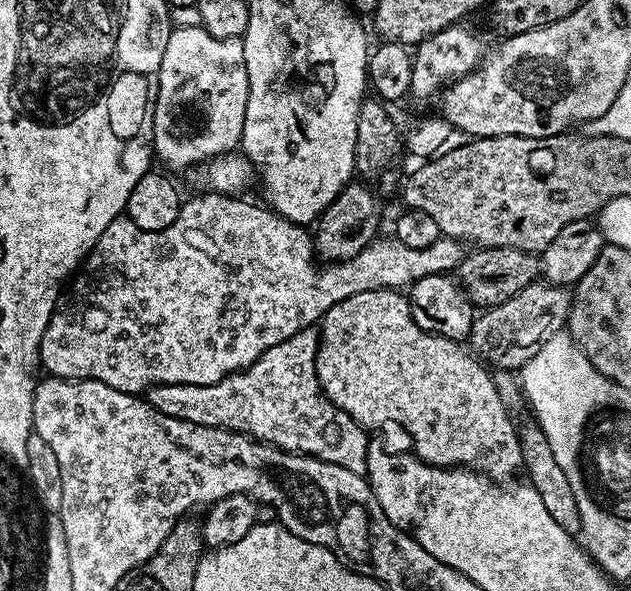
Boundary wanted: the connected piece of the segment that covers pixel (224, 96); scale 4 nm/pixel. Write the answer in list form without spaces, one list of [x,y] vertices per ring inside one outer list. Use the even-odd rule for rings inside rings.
[[[173,26],[168,32],[166,49],[156,86],[156,104],[152,118],[152,149],[157,160],[168,167],[196,167],[210,159],[235,152],[240,146],[242,125],[246,121],[246,57],[243,38],[210,37],[204,27]]]

